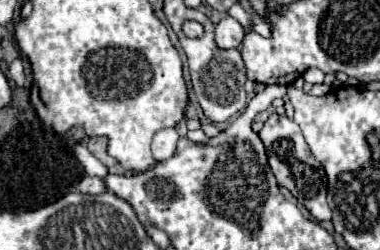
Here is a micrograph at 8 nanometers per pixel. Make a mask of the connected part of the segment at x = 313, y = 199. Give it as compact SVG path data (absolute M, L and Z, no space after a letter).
M273 113L267 123L261 129L261 139L265 143L267 149L267 157L269 157L269 165L277 177L277 183L285 189L291 191L291 195L309 209L309 213L317 219L317 221L329 221L331 219L331 209L327 205L327 177L325 171L321 167L321 163L311 155L301 129L297 127L297 123L293 119L289 119L287 115L277 115Z

